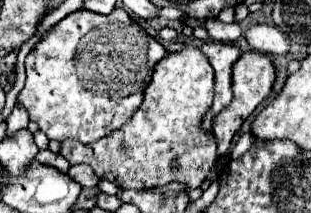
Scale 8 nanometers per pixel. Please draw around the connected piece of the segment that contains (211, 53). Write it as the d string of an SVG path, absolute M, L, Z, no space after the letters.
M206 41L202 45L202 53L208 57L214 73L216 73L216 93L214 93L214 105L210 109L210 113L204 119L204 129L210 129L210 119L214 119L214 113L220 113L220 109L224 109L230 103L230 69L234 65L234 61L242 55L238 47L230 45L230 43L218 43L218 41Z

